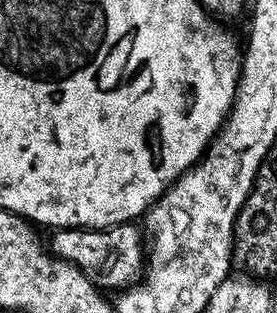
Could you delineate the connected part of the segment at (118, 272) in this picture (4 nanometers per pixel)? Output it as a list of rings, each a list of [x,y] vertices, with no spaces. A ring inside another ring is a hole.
[[[122,223],[100,230],[81,230],[78,227],[60,228],[51,233],[53,236],[51,239],[49,238],[48,246],[51,253],[57,255],[58,258],[66,259],[74,266],[80,267],[81,271],[88,276],[90,282],[99,289],[116,288],[115,290],[120,290],[137,283],[141,279],[146,266],[144,238],[141,231],[138,232],[136,227],[137,225],[133,223]]]

